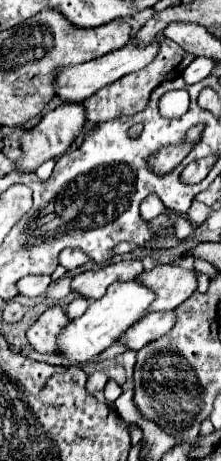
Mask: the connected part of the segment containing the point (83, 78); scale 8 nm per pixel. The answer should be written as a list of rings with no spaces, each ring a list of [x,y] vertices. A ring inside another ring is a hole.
[[[127,43],[125,47],[117,49],[117,51],[111,51],[103,57],[97,57],[97,59],[91,59],[83,65],[67,65],[67,67],[59,67],[57,69],[57,89],[55,89],[55,95],[63,101],[63,103],[83,103],[87,97],[91,97],[95,91],[99,91],[101,87],[107,87],[109,83],[117,81],[119,77],[127,75],[127,73],[133,73],[133,71],[139,71],[143,69],[145,65],[149,65],[155,55],[159,51],[159,43],[151,43],[151,45],[145,45],[145,47],[137,47],[133,43]]]

